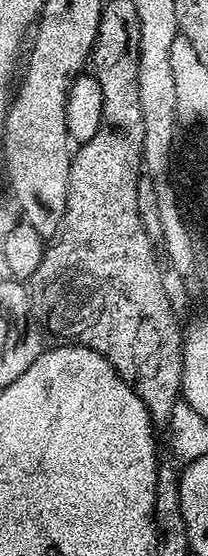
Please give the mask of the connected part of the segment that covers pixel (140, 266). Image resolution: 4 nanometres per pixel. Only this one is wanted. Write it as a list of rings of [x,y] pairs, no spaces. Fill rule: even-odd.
[[[138,101],[138,109],[136,111],[138,111],[138,115],[134,119],[134,125],[116,125],[116,123],[112,123],[112,127],[108,127],[110,131],[118,133],[116,137],[124,137],[124,141],[120,145],[120,147],[124,147],[122,151],[110,151],[112,149],[110,141],[89,141],[88,139],[83,140],[77,146],[80,148],[75,148],[69,165],[68,200],[66,201],[63,226],[60,228],[59,234],[56,235],[54,242],[45,250],[42,257],[42,265],[38,265],[38,269],[32,274],[30,294],[32,297],[32,310],[36,312],[37,319],[42,321],[47,334],[49,336],[51,336],[50,334],[57,335],[60,338],[57,340],[67,341],[72,345],[93,347],[99,355],[107,357],[115,371],[136,390],[136,395],[144,402],[148,412],[152,414],[153,424],[160,425],[160,423],[167,424],[171,420],[174,405],[182,395],[180,389],[180,374],[182,373],[182,357],[180,356],[182,350],[182,323],[172,322],[172,315],[168,311],[168,303],[164,299],[163,288],[160,286],[160,278],[155,265],[156,258],[152,256],[148,241],[141,231],[140,223],[137,222],[136,195],[133,194],[133,175],[139,166],[138,161],[144,158],[142,104],[140,101]]]

